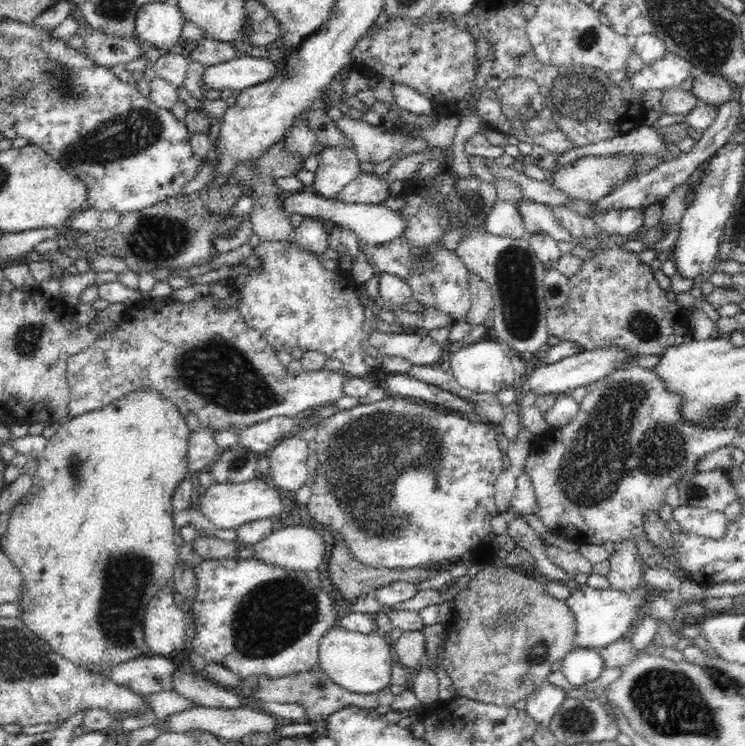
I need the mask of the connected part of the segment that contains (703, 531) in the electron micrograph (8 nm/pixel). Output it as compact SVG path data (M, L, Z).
M684 506L672 509L673 518L684 532L720 540L726 534L728 522L723 512L712 512L707 508Z

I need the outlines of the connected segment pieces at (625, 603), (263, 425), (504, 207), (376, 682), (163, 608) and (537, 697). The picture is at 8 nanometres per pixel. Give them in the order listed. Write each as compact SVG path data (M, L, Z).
M587 584L580 586L571 596L565 600L568 609L574 613L576 624L576 636L574 649L588 648L594 651L608 647L615 640L622 639L630 632L630 626L638 620L638 613L642 612L644 604L648 604L650 596L657 591L643 584L632 593L614 590L596 590Z
M272 416L242 429L238 434L238 445L255 453L268 452L281 440L290 437L296 429L296 422L292 418Z
M497 199L488 213L484 229L494 236L520 239L526 236L524 221L516 203Z
M338 624L334 628L330 628L330 632L326 632L320 639L318 655L318 667L330 677L332 682L347 691L365 695L377 693L390 685L392 664L396 661L392 644L386 635L349 632Z
M172 586L150 600L143 621L144 643L150 655L183 655L185 650L186 614L174 602Z
M547 680L526 699L525 711L542 729L550 729L551 721L565 700L565 689L552 685Z

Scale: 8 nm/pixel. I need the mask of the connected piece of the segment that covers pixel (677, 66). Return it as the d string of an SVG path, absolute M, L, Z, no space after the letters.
M667 51L662 58L630 75L631 87L644 91L670 89L674 86L679 87L681 82L690 78L692 74L692 65L687 60Z

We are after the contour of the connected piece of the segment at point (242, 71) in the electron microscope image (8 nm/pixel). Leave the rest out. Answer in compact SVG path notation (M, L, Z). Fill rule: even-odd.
M238 56L228 62L205 67L202 80L206 88L210 90L220 90L220 92L222 90L244 90L274 78L279 70L281 70L281 64L272 62L266 57Z

